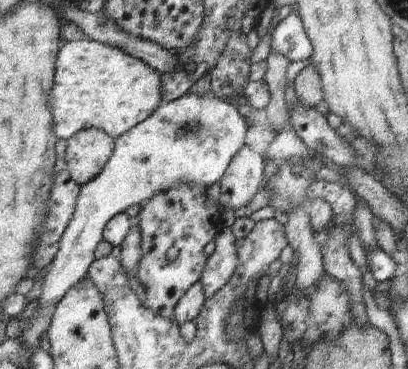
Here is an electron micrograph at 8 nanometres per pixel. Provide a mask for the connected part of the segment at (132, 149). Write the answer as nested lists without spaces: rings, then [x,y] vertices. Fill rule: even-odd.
[[[187,93],[187,95],[173,101],[162,103],[155,109],[153,115],[150,115],[145,121],[138,123],[133,129],[118,138],[114,138],[113,153],[99,175],[81,186],[73,217],[59,242],[60,250],[52,261],[51,269],[41,279],[43,287],[38,298],[39,309],[37,309],[35,317],[28,319],[29,323],[23,329],[23,335],[20,336],[19,341],[23,341],[25,347],[31,349],[31,351],[37,351],[40,348],[41,337],[45,335],[47,327],[53,319],[53,311],[55,311],[57,303],[65,297],[71,287],[87,276],[87,271],[95,260],[95,249],[103,240],[103,229],[105,229],[105,225],[107,225],[110,218],[115,217],[118,213],[123,213],[131,205],[139,205],[141,201],[151,199],[157,191],[169,189],[169,187],[175,187],[175,185],[181,185],[181,183],[201,185],[201,187],[207,188],[219,183],[225,175],[231,159],[237,155],[237,151],[241,147],[246,145],[247,130],[248,123],[237,111],[236,106],[219,99],[211,93],[206,95]]]

